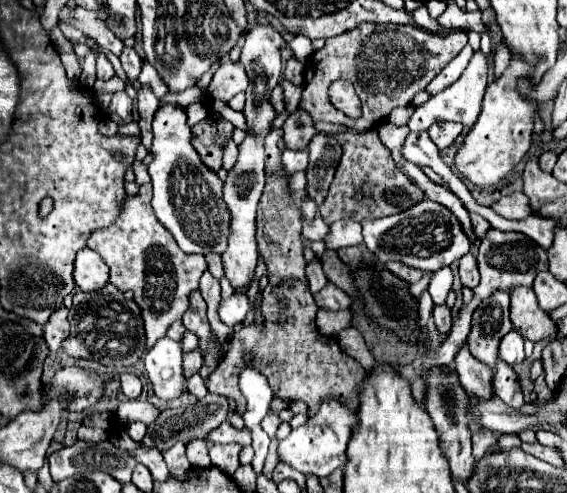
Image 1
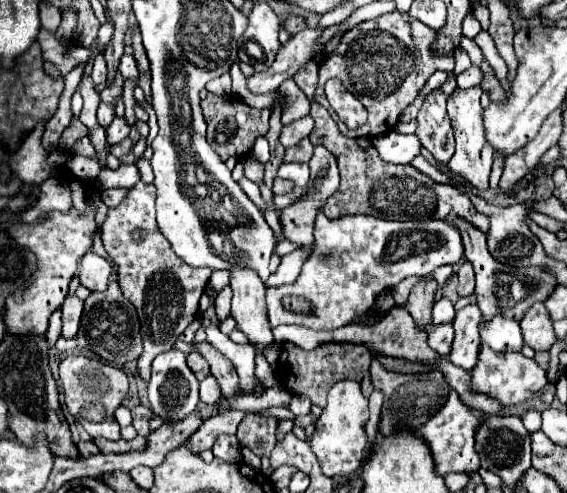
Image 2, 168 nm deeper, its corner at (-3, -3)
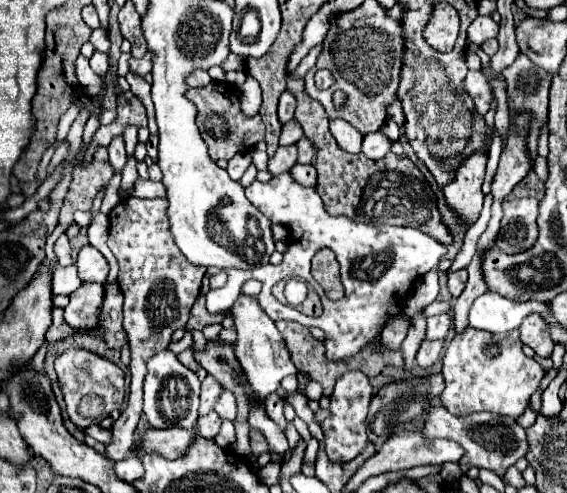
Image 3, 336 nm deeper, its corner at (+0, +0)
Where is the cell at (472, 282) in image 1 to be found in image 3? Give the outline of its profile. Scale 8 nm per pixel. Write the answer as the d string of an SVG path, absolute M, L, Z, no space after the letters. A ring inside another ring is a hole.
M466 268L448 274L448 290L450 290L450 294L452 294L454 298L458 298L458 296L462 294L462 288L464 288L466 280L468 280L468 272L466 272Z

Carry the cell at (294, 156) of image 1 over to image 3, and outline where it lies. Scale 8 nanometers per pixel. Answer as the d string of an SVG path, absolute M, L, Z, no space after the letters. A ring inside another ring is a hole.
M288 172L274 176L270 182L258 182L254 180L246 188L248 200L274 224L286 224L290 230L288 238L288 250L284 254L284 260L278 266L262 266L262 268L250 268L250 270L236 270L236 268L208 268L208 278L216 276L218 272L228 274L228 284L220 290L210 290L206 294L206 308L214 308L214 304L226 304L226 308L232 306L236 300L242 282L254 278L264 284L258 300L264 306L264 312L276 322L276 320L294 320L306 328L320 328L330 342L324 342L326 356L330 360L340 360L354 356L360 348L364 348L368 342L374 340L374 336L382 330L382 324L386 324L392 316L400 314L406 304L406 292L410 292L412 284L422 278L426 272L438 266L438 262L446 256L448 248L434 240L432 236L426 236L420 230L404 228L404 226L374 226L374 224L362 224L354 222L348 216L328 216L324 210L322 198L318 196L318 190L314 186L302 186L298 184ZM320 248L330 248L336 254L336 260L340 264L341 282L344 284L344 298L342 300L328 300L322 292L322 286L312 278L310 274L310 260ZM288 278L304 278L312 288L318 292L324 314L320 318L308 318L291 306L286 306L277 301L272 294L272 287L280 280Z

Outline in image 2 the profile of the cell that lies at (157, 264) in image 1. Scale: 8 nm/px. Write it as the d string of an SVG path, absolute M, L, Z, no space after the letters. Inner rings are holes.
M139 181L127 195L127 199L119 205L109 209L107 219L101 227L103 231L103 247L113 257L113 261L119 265L119 285L123 297L137 309L139 321L141 321L141 335L143 335L143 353L137 359L137 373L143 381L149 381L151 377L151 361L173 347L177 337L187 329L187 325L195 319L199 311L199 297L205 292L207 281L211 277L211 269L193 269L185 267L177 255L173 255L169 241L161 235L157 223L155 223L155 187Z

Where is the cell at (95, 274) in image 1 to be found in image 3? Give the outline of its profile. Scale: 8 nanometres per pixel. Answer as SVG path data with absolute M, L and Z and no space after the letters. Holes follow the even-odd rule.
M84 246L80 250L76 266L82 282L104 282L108 276L108 262L94 246Z

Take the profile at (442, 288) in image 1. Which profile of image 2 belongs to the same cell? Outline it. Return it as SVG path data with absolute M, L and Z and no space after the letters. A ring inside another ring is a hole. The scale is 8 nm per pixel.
M439 299L433 307L433 325L441 325L441 323L453 323L455 319L455 309L453 303L449 299Z

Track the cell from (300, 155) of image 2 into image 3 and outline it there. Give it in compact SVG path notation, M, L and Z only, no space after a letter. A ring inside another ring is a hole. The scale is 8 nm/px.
M280 146L276 150L276 154L268 160L268 172L278 176L282 172L290 172L292 166L296 164L296 156L298 156L298 146Z

